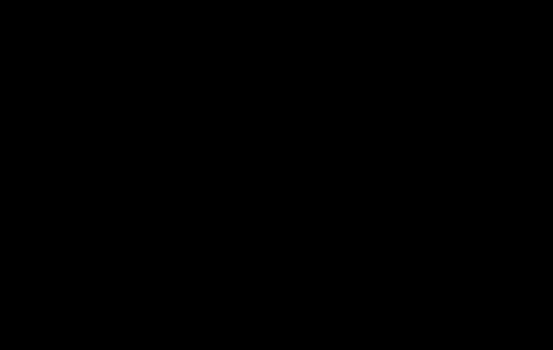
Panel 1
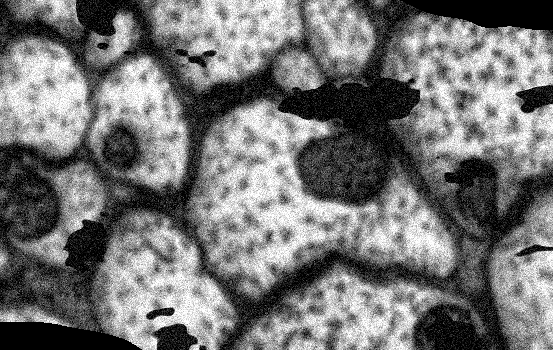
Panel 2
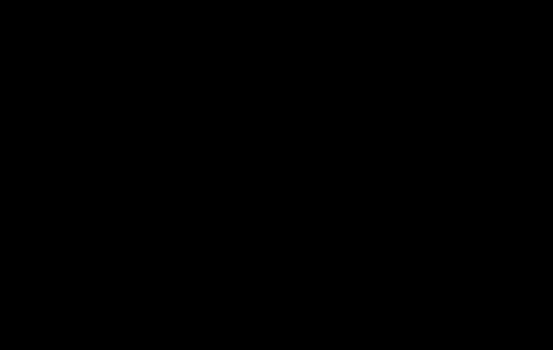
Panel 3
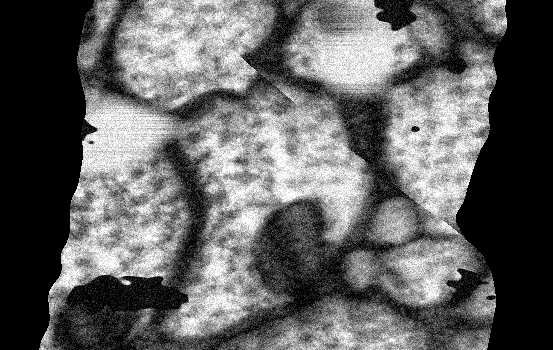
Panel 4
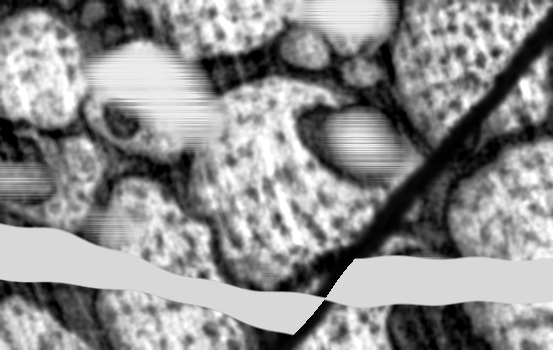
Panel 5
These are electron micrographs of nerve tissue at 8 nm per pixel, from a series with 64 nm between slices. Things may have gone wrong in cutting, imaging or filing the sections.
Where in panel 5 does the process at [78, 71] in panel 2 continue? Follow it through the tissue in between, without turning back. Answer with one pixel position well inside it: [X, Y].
[34, 74]

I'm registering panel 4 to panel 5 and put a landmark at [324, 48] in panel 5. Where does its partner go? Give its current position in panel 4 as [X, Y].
[399, 238]

